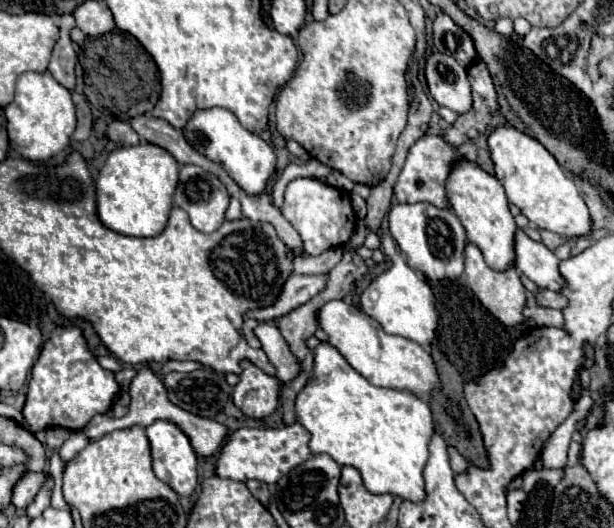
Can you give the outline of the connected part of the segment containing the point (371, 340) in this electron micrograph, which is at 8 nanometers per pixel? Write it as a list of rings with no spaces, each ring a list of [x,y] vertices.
[[[331,300],[315,312],[315,318],[319,328],[327,332],[331,346],[335,346],[343,354],[343,358],[371,384],[397,390],[411,390],[425,402],[429,400],[431,388],[439,386],[437,370],[429,350],[407,338],[385,334],[371,316],[361,312],[361,308],[351,306],[345,300]]]

